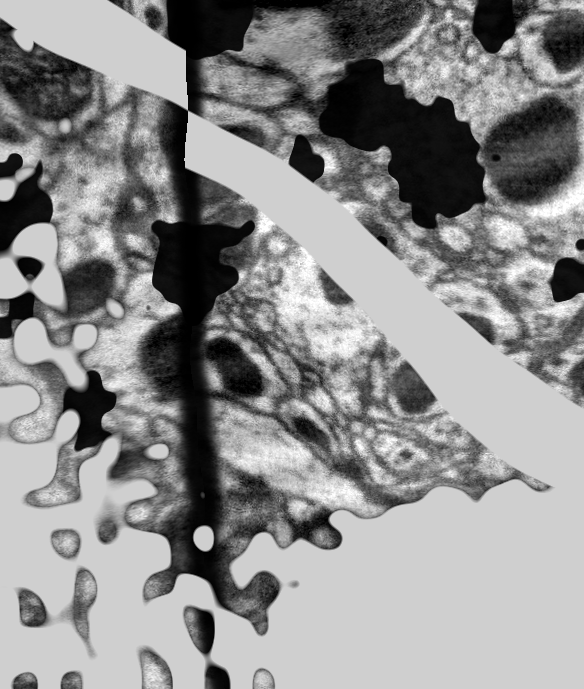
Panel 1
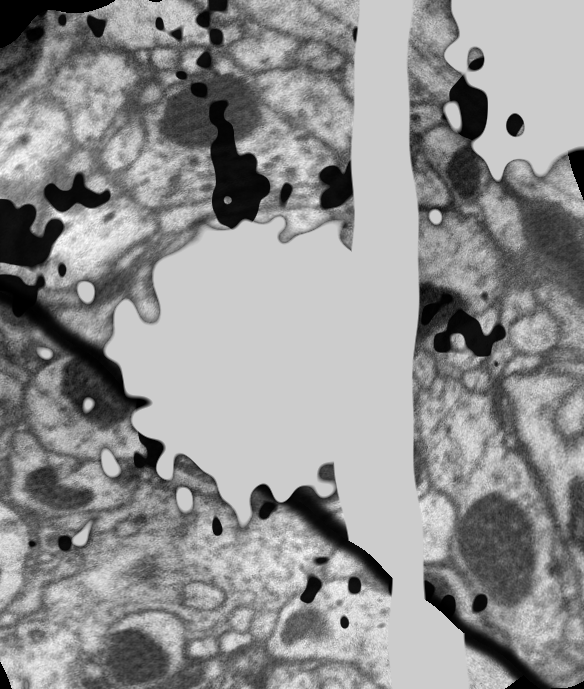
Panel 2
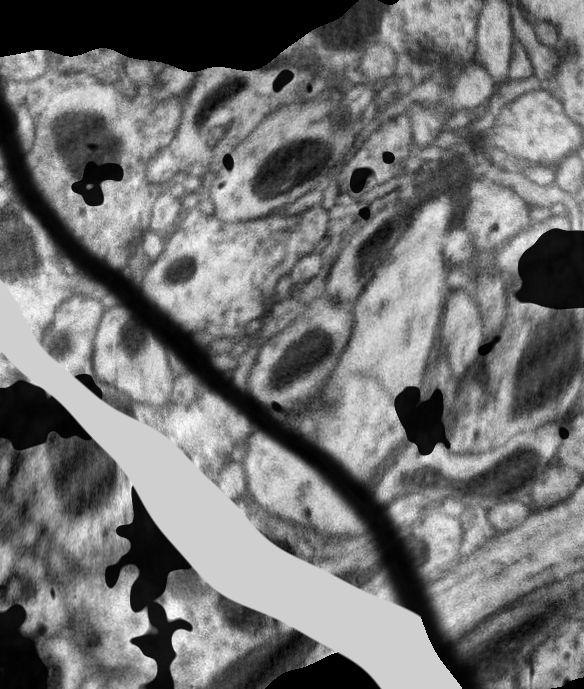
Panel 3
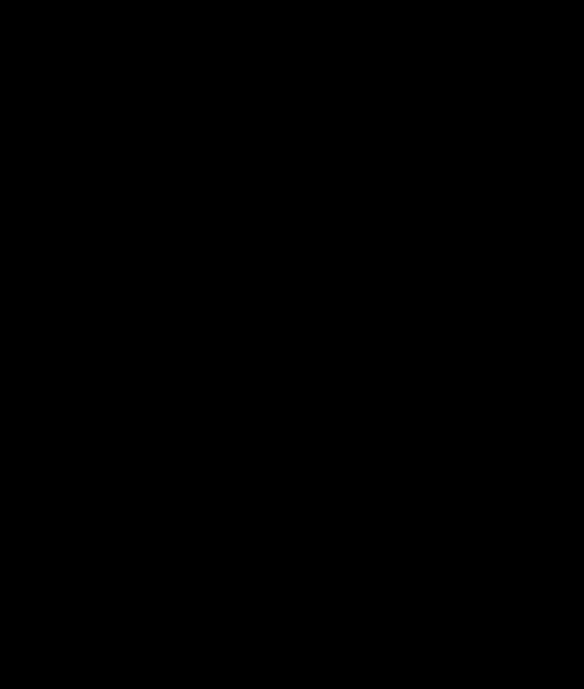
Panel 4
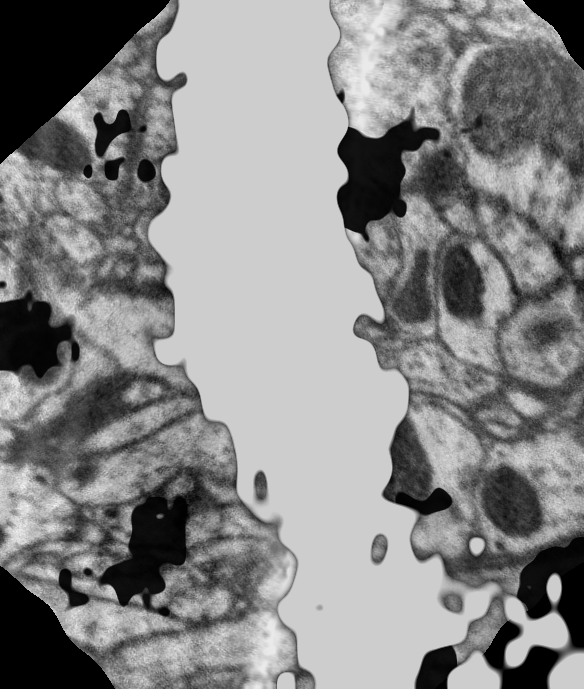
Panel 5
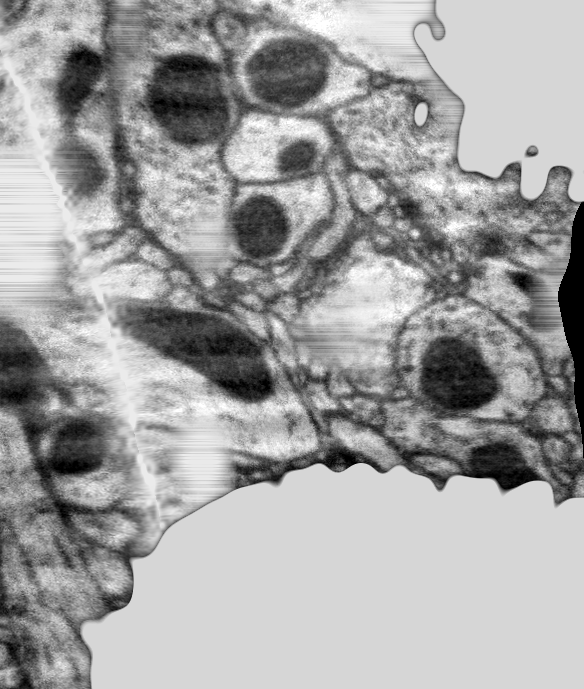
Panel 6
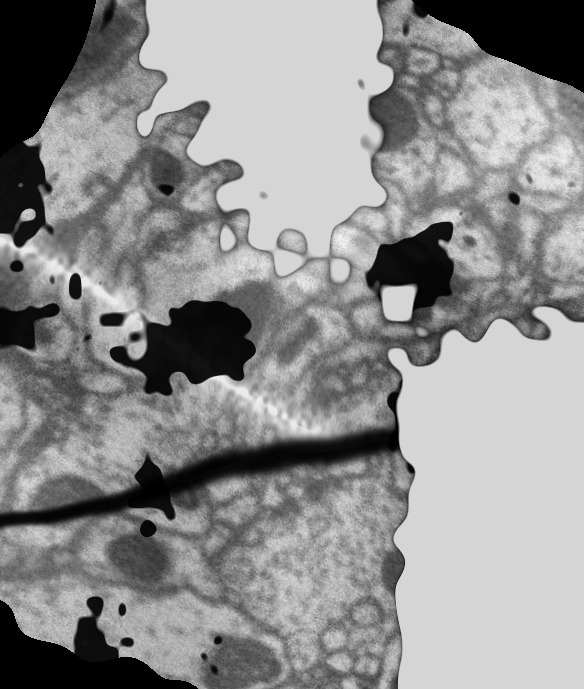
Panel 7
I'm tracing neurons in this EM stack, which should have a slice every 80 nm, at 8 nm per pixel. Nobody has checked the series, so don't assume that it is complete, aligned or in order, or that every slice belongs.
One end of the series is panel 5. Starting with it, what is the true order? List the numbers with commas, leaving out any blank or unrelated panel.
5, 1, 3, 7, 2, 6

